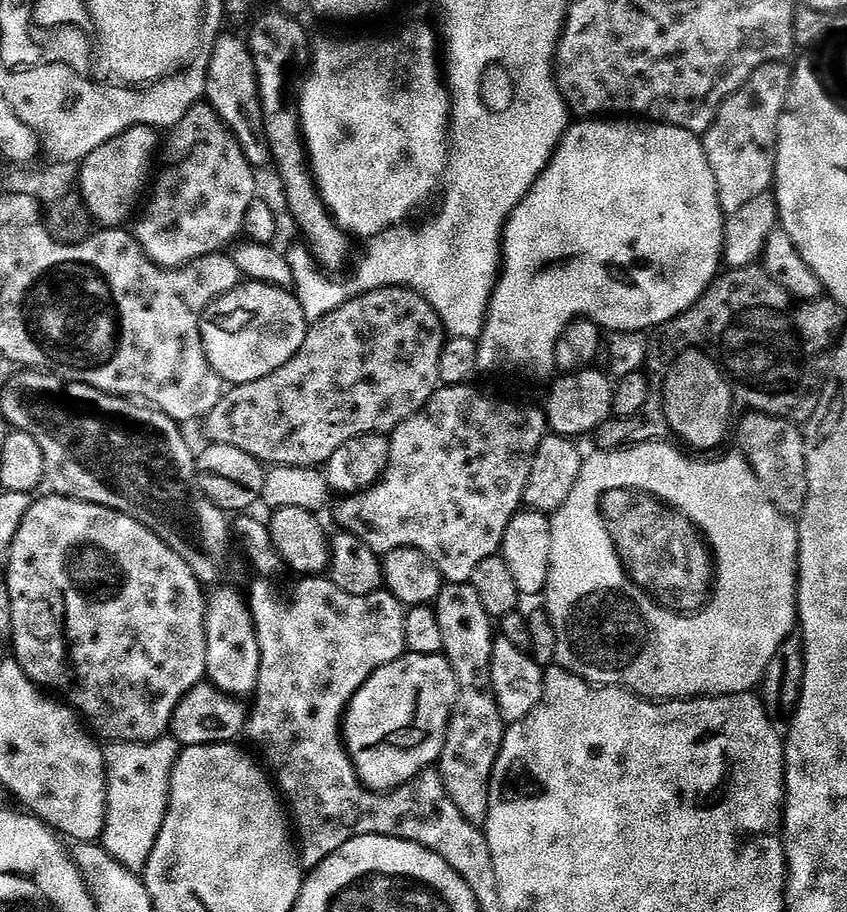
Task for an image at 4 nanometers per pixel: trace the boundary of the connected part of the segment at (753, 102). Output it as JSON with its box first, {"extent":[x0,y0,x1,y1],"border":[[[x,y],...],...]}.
{"extent":[702,62,794,214],"border":[[[784,62],[774,64],[763,64],[761,68],[756,68],[747,77],[748,81],[741,83],[736,91],[716,109],[716,120],[710,126],[710,130],[703,133],[702,143],[704,145],[704,153],[710,162],[710,170],[714,170],[714,182],[718,186],[718,198],[720,199],[720,208],[725,214],[731,214],[742,210],[742,206],[746,206],[746,202],[754,202],[754,198],[758,198],[763,192],[769,191],[773,187],[776,178],[776,129],[780,126],[780,118],[784,115],[784,109],[790,100],[790,93],[794,88],[794,72],[789,65]]]}

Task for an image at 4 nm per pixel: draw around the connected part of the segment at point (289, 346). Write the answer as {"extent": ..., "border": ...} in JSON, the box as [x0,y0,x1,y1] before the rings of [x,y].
{"extent":[200,281,310,386],"border":[[[256,281],[243,283],[230,294],[214,301],[203,312],[200,320],[200,333],[207,360],[221,381],[232,386],[257,381],[280,369],[301,349],[309,327],[310,318],[293,291]]]}

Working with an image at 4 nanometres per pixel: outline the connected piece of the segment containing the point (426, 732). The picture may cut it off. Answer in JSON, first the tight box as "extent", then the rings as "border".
{"extent":[342,651,456,792],"border":[[[406,651],[366,677],[342,716],[344,747],[360,783],[371,792],[392,792],[439,761],[456,705],[456,675],[448,657]]]}

